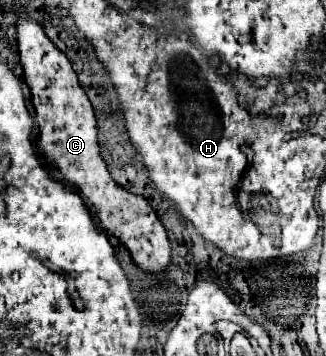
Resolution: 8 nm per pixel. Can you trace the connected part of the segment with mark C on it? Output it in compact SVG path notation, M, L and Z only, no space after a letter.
M23 17L17 27L19 55L25 71L25 83L33 95L33 107L39 123L39 147L43 155L65 175L65 179L79 189L83 199L97 209L99 223L105 231L113 233L129 249L133 261L151 273L161 273L169 265L171 245L155 211L141 195L131 195L121 189L109 175L97 145L97 123L91 101L81 89L77 75L67 57L47 39L43 29Z

